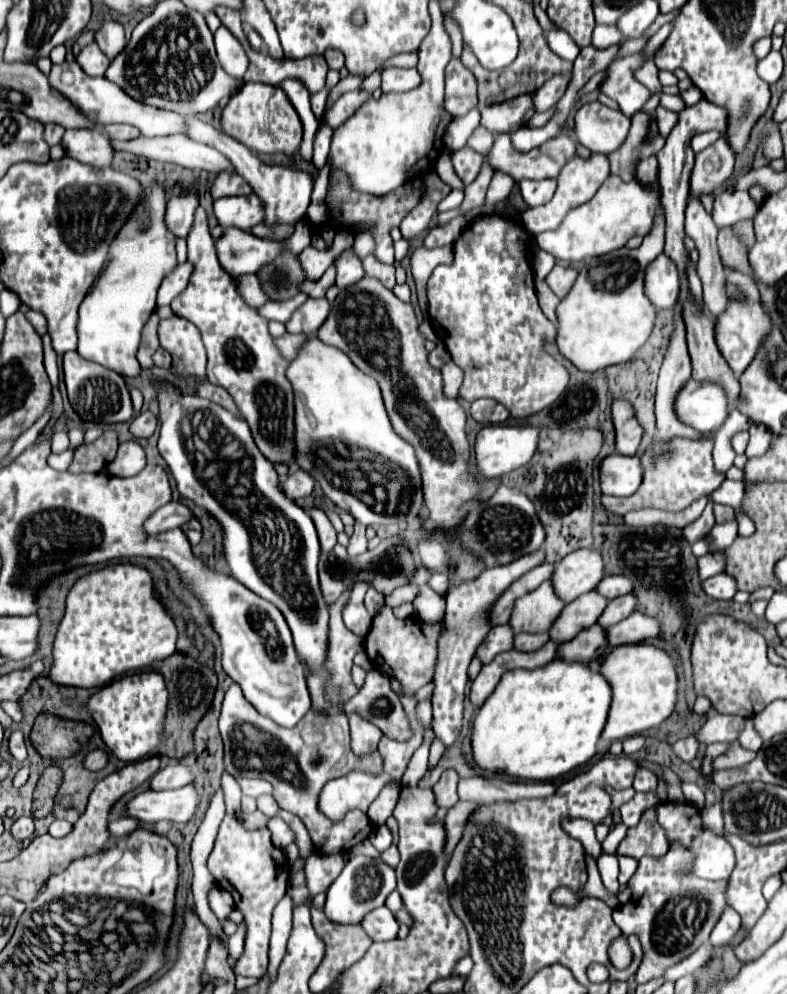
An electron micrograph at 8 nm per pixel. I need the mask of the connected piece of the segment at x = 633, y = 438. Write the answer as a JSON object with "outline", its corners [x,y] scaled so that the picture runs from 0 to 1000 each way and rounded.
{"outline":[[[787,400],[779,402],[779,425],[784,435],[784,455],[794,459],[804,459],[817,439],[817,431],[807,421],[804,406]]]}

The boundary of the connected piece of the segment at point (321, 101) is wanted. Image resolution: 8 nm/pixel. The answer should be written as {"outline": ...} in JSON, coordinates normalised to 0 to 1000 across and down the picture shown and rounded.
{"outline":[[[408,91],[408,95],[395,97],[395,107],[398,107],[398,115],[403,117],[403,121],[410,119],[413,105],[416,105],[416,95],[418,95],[418,91]]]}

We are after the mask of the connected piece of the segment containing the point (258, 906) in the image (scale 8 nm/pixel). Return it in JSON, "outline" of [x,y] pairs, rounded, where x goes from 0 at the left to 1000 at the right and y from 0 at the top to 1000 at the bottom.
{"outline":[[[286,821],[278,831],[273,853],[266,861],[266,875],[273,881],[276,889],[296,899],[301,913],[311,920],[314,944],[311,944],[311,958],[301,966],[301,978],[309,982],[332,984],[339,978],[344,920],[347,913],[355,909],[355,905],[362,901],[362,887],[367,877],[365,865],[360,857],[347,851],[344,837],[339,833],[311,835],[309,831],[301,829],[299,823]]]}

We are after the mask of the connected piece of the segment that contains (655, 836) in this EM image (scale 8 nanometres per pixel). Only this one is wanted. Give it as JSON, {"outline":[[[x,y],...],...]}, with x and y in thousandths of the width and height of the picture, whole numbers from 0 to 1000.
{"outline":[[[832,813],[817,819],[809,833],[799,833],[797,841],[784,853],[784,861],[802,861],[807,865],[814,865],[817,861],[840,863],[848,859],[850,849],[840,831],[835,831],[835,823],[830,823],[830,815]]]}

